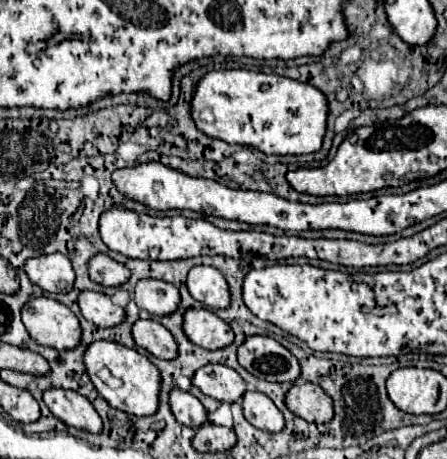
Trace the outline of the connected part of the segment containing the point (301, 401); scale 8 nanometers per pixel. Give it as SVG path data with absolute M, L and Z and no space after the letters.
M297 382L287 392L287 408L299 418L315 424L325 424L333 418L333 400L331 396L313 382Z

